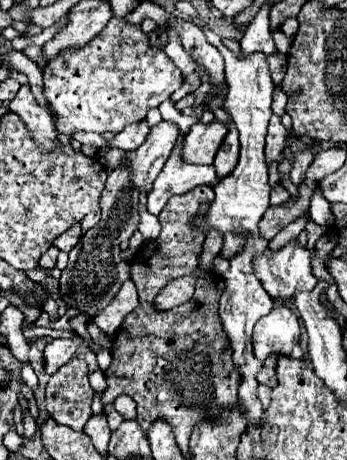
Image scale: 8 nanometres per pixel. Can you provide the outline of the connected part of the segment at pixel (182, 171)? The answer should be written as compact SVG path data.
M181 141L175 145L171 159L167 159L165 169L155 179L155 187L147 199L147 209L153 215L159 215L171 195L181 195L197 185L213 185L217 183L217 173L213 165L189 165L179 159Z

